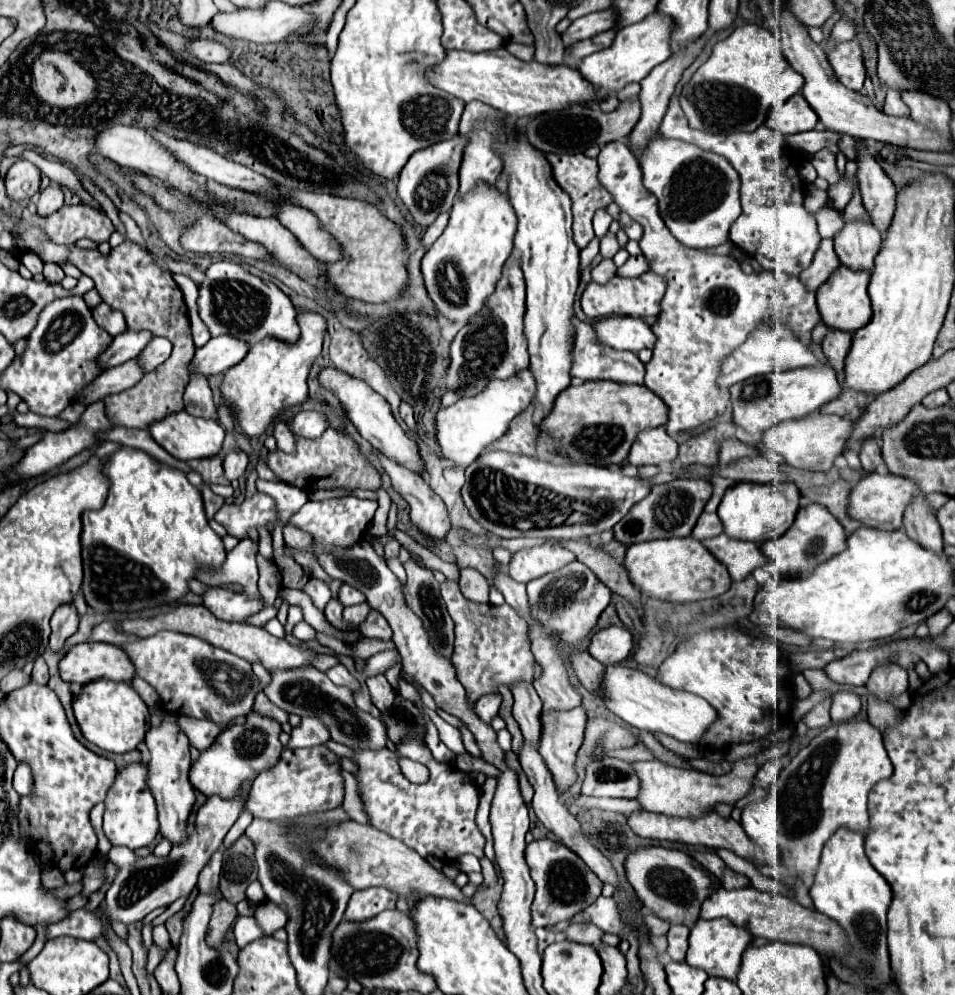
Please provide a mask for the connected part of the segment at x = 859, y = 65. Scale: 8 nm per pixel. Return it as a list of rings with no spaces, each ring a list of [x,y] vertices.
[[[855,40],[837,46],[827,58],[829,58],[835,74],[839,76],[841,84],[845,84],[849,90],[855,90],[855,92],[859,92],[863,88],[865,66],[863,66],[861,48]]]

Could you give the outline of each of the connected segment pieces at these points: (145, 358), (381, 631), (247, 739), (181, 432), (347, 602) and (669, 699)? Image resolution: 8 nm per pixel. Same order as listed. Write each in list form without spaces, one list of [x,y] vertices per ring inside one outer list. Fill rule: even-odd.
[[[151,338],[151,342],[147,344],[147,348],[137,356],[139,366],[143,368],[143,372],[151,372],[155,370],[159,364],[163,364],[171,354],[171,342],[167,338]]]
[[[371,610],[367,620],[359,624],[359,632],[367,638],[381,638],[381,640],[391,640],[391,634],[393,634],[387,620],[381,616],[381,612],[375,612],[375,610]]]
[[[251,712],[247,716],[245,726],[235,724],[227,728],[227,732],[221,732],[215,738],[215,742],[199,754],[197,762],[191,764],[189,782],[205,796],[215,796],[215,794],[223,798],[231,796],[231,792],[235,792],[235,788],[239,788],[243,780],[253,780],[259,772],[271,768],[271,764],[279,760],[279,754],[283,750],[279,742],[279,734],[281,734],[281,726],[275,720]]]
[[[185,410],[181,412],[173,412],[161,420],[157,420],[155,424],[149,426],[149,432],[153,436],[153,440],[163,446],[173,458],[179,460],[193,460],[193,458],[207,458],[207,456],[215,456],[219,454],[219,448],[223,444],[225,438],[225,430],[217,420],[209,420],[209,418],[197,418],[187,414]]]
[[[343,584],[341,590],[339,590],[339,602],[341,602],[343,606],[355,606],[355,604],[363,604],[363,602],[365,602],[365,596],[363,596],[361,590]]]
[[[607,666],[607,676],[603,684],[605,706],[623,722],[639,730],[661,732],[679,742],[699,744],[709,726],[717,720],[717,710],[707,700],[695,694],[673,690],[641,670],[633,670],[627,666]]]

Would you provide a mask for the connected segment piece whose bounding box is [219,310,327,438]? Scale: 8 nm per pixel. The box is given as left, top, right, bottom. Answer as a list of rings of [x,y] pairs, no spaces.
[[[299,310],[299,326],[301,326],[301,338],[297,344],[279,344],[279,340],[263,340],[263,344],[255,344],[249,348],[247,356],[235,364],[233,368],[229,368],[223,374],[223,382],[221,382],[221,396],[223,396],[223,404],[229,406],[235,414],[235,420],[239,424],[239,428],[243,430],[245,436],[255,438],[265,434],[265,430],[289,408],[303,404],[309,398],[309,390],[307,390],[307,374],[309,368],[313,364],[313,360],[321,354],[321,346],[323,346],[323,332],[327,328],[323,316],[319,314],[311,314],[311,312],[301,312]]]

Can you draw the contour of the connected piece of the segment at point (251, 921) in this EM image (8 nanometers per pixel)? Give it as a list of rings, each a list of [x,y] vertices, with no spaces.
[[[243,916],[237,918],[233,932],[235,932],[235,940],[237,940],[239,948],[247,946],[247,942],[253,942],[253,940],[259,940],[265,936],[261,926],[255,922],[255,918],[243,918]]]

